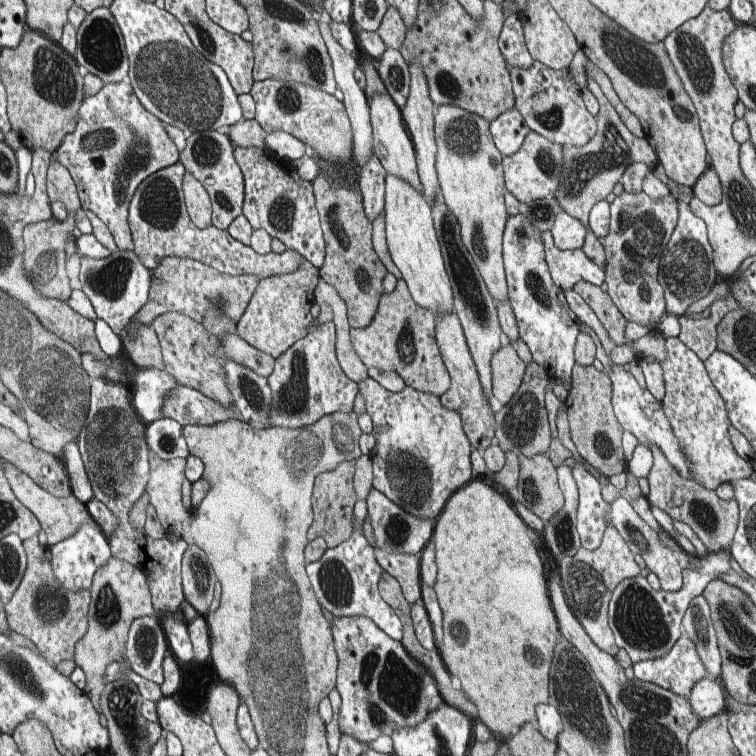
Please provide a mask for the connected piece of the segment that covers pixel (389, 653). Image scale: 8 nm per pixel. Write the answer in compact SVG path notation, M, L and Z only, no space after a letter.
M346 616L334 618L334 646L337 646L338 658L338 692L341 696L339 710L339 730L341 734L350 734L362 744L377 741L382 734L392 736L394 730L420 726L430 713L445 704L441 688L434 674L414 658L404 644L390 638L373 619L364 616Z

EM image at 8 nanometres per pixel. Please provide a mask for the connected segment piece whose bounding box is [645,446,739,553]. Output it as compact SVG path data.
M650 446L649 449L653 454L652 470L647 476L650 492L648 496L645 496L649 506L658 506L672 520L681 520L688 524L710 553L720 552L720 550L730 551L734 544L734 534L732 534L732 524L730 524L732 516L734 516L734 526L738 524L739 506L735 497L730 502L726 502L718 497L715 490L704 488L702 484L674 470L673 463L666 458L658 446Z

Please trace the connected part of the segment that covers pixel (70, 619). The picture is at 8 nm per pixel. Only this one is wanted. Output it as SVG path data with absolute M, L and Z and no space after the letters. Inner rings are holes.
M38 538L23 541L27 554L28 568L21 586L14 596L5 603L9 627L12 632L28 638L49 662L55 665L64 660L74 660L78 640L88 632L88 609L90 592L70 592L56 580L50 564L49 546L40 546Z

